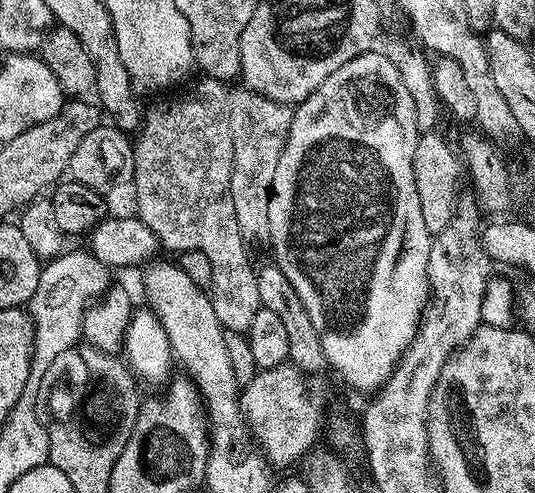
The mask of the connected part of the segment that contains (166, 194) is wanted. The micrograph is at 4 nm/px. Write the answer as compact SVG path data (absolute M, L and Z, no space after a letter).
M197 79L183 89L188 91L180 90L156 98L159 100L148 111L146 108L142 112L137 132L139 140L136 138L133 143L137 218L153 229L166 250L168 247L174 253L196 251L209 257L213 313L224 331L246 333L260 306L256 268L251 267L251 259L247 256L249 247L239 232L237 213L233 213L233 129L229 125L229 87L221 79Z

